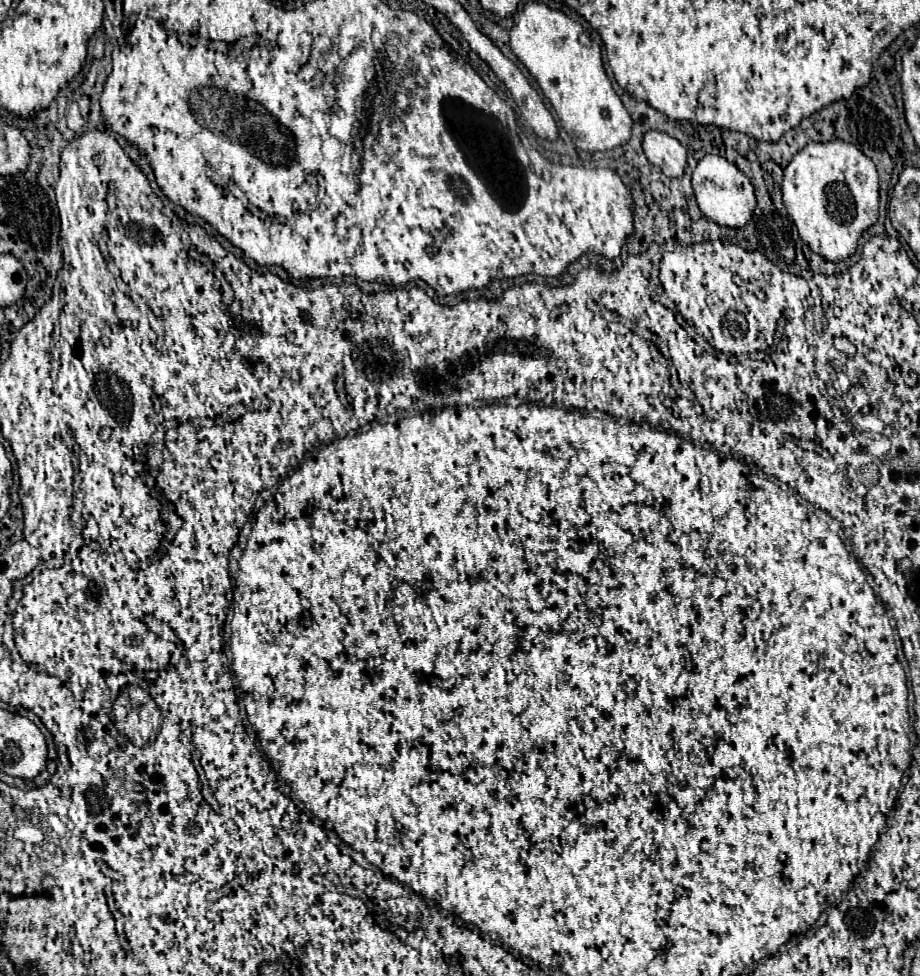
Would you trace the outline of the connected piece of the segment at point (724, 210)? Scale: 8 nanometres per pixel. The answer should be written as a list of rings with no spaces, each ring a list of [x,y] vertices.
[[[706,154],[694,174],[692,174],[692,188],[694,196],[698,202],[698,208],[706,218],[720,226],[728,228],[742,228],[750,218],[756,208],[756,198],[754,198],[754,186],[750,184],[748,176],[736,168],[736,164],[728,162],[724,156],[716,154]]]

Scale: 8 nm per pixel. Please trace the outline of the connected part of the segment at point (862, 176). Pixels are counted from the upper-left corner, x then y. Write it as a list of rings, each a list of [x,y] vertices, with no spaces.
[[[844,140],[808,142],[784,168],[782,180],[784,206],[794,220],[800,238],[826,260],[844,260],[856,252],[862,232],[878,220],[878,172],[874,162],[854,144]]]

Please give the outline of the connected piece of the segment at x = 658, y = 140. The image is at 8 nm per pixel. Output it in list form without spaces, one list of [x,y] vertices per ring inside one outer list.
[[[650,130],[644,134],[642,148],[646,158],[658,166],[666,176],[682,176],[686,168],[686,150],[684,146],[660,130]]]

